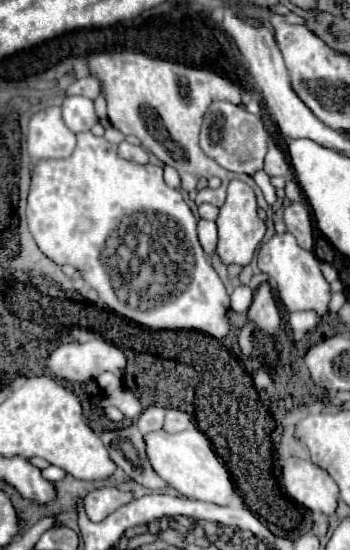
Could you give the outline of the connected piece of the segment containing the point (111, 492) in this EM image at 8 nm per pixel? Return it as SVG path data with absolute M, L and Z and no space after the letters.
M104 486L86 494L84 508L92 522L102 522L108 514L116 512L120 506L128 504L132 498L134 498L132 492L120 490L116 486Z

